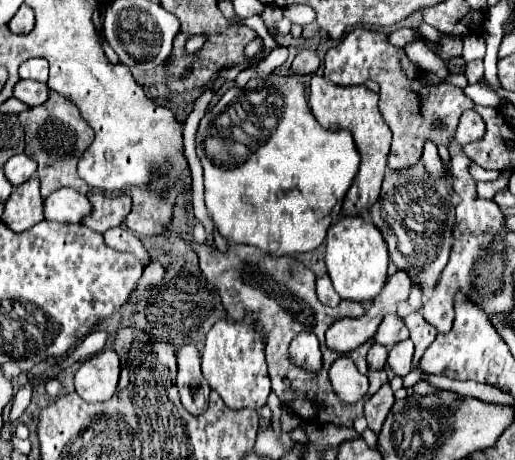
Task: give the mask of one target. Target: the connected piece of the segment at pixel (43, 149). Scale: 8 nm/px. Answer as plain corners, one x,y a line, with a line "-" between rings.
51,91
47,103
19,113
19,121
25,127
25,141
27,141
25,153
39,163
37,173
41,181
41,195
47,197
61,187
73,187
85,195
87,185
77,175
77,161
83,155
83,151
91,145
93,129
91,125
87,125
87,121
83,121
79,109
63,95

